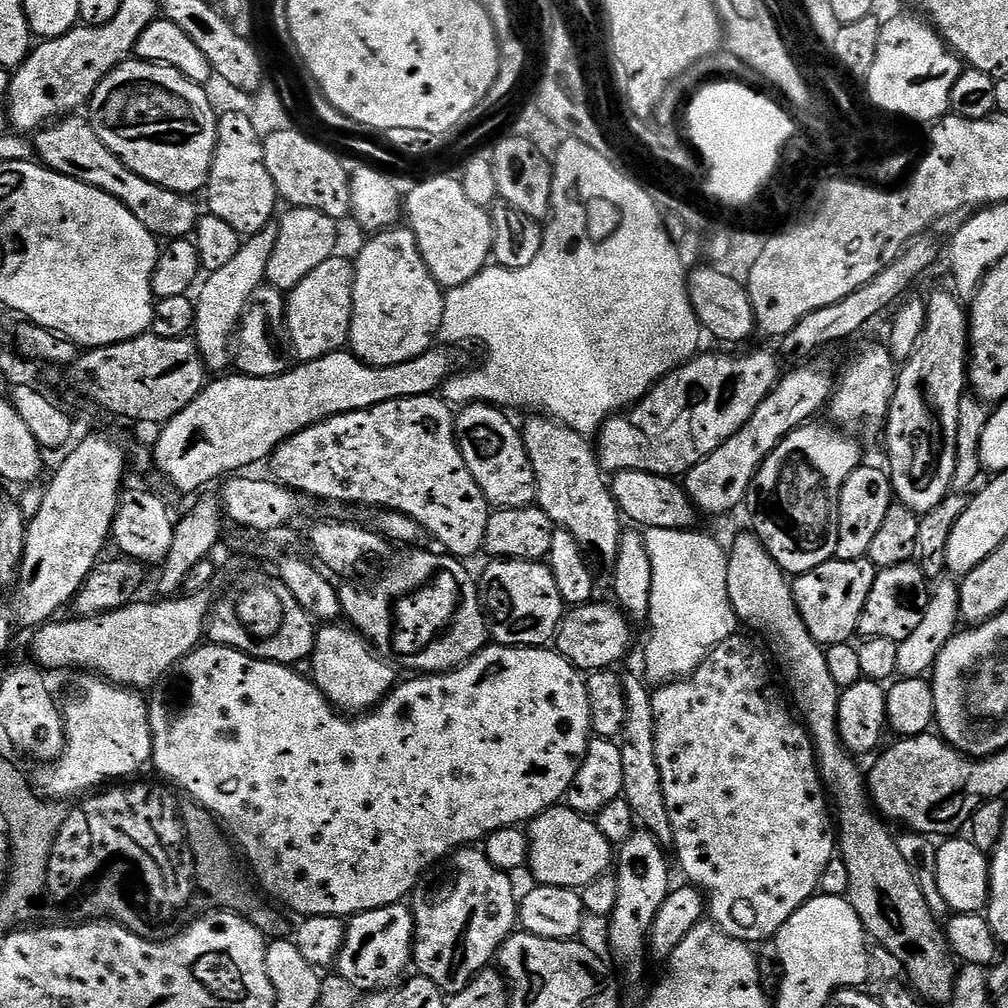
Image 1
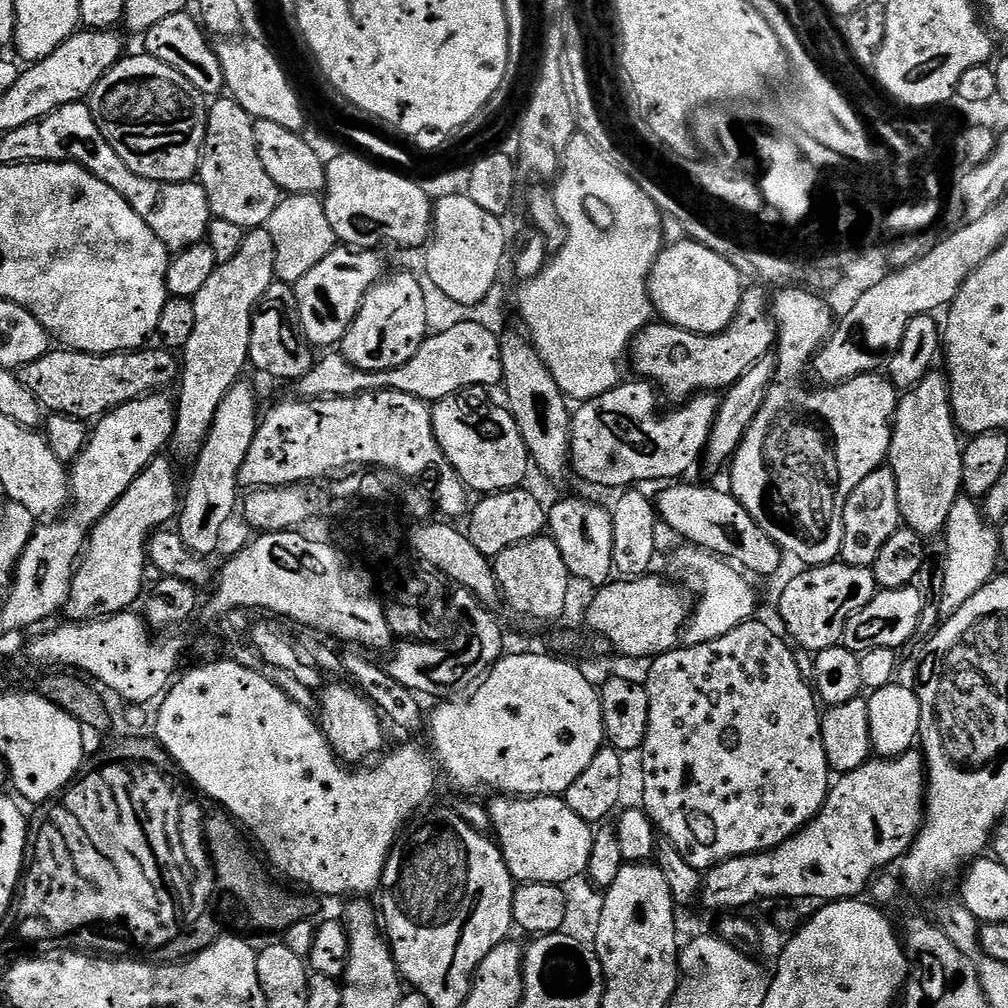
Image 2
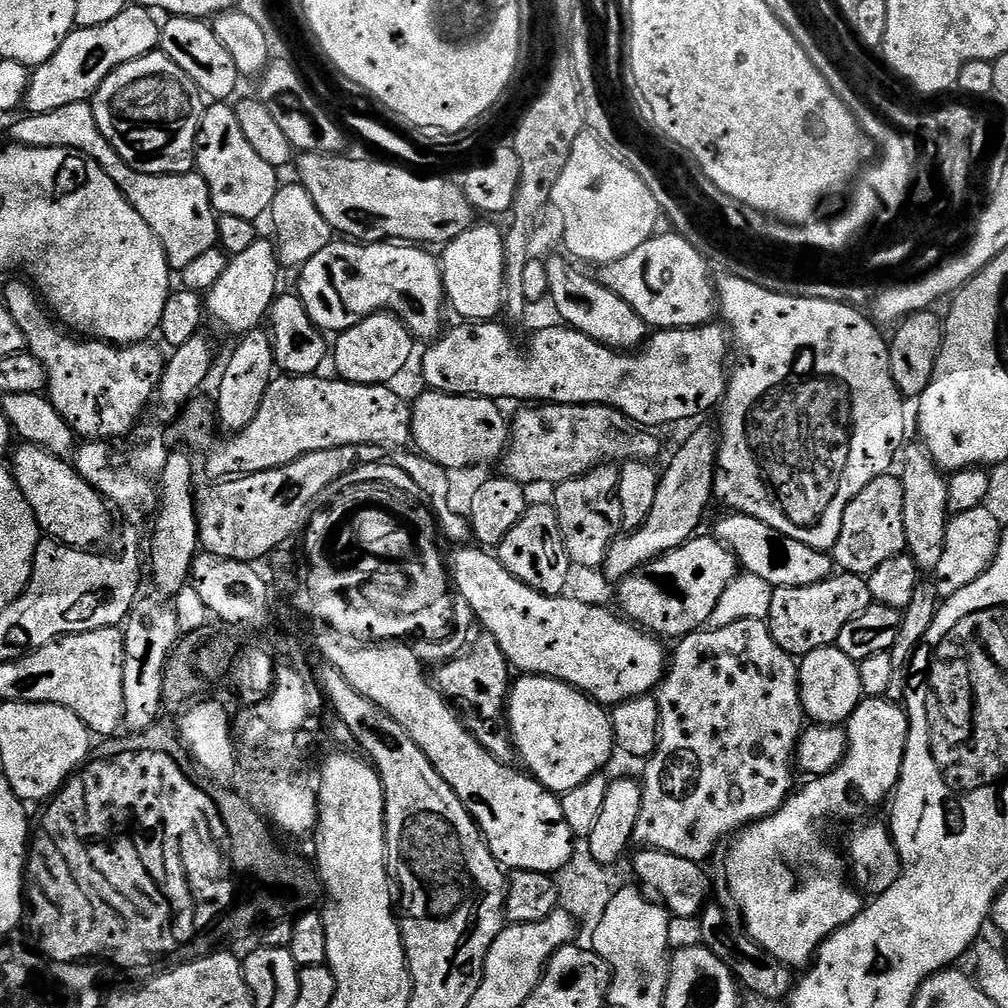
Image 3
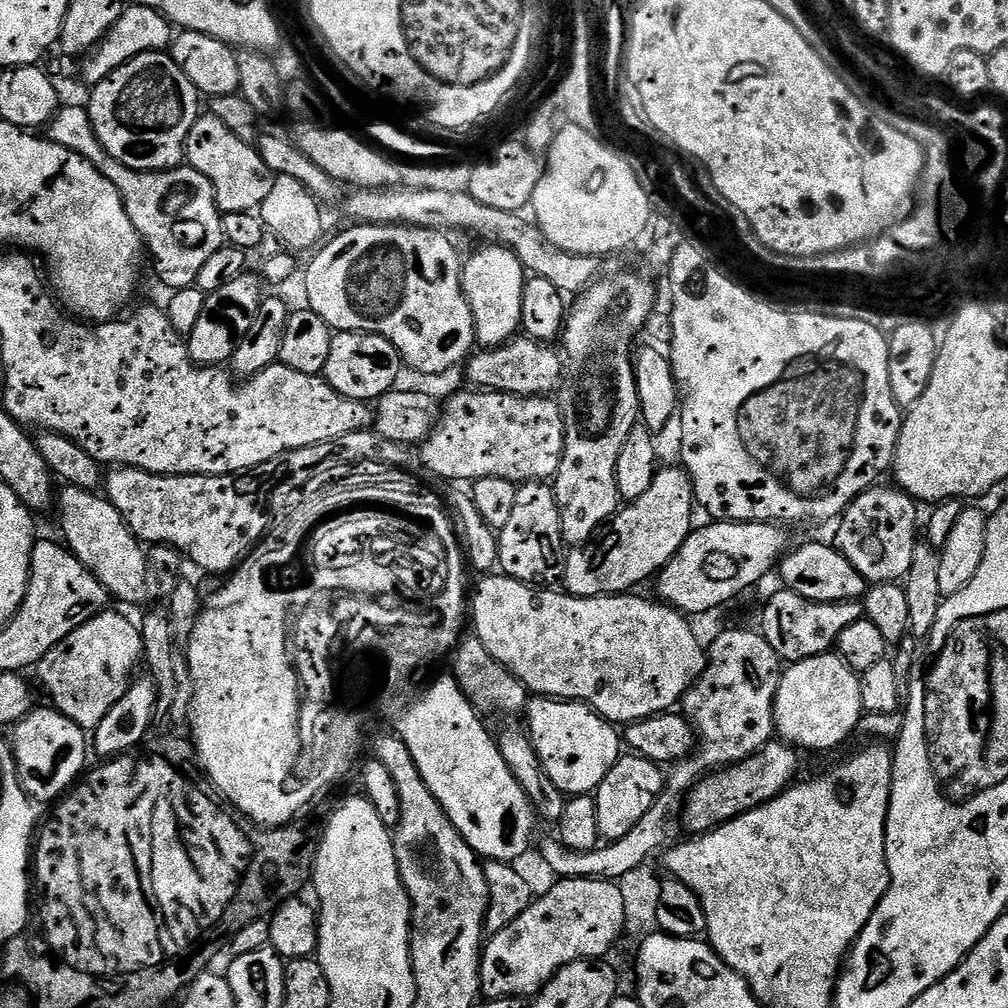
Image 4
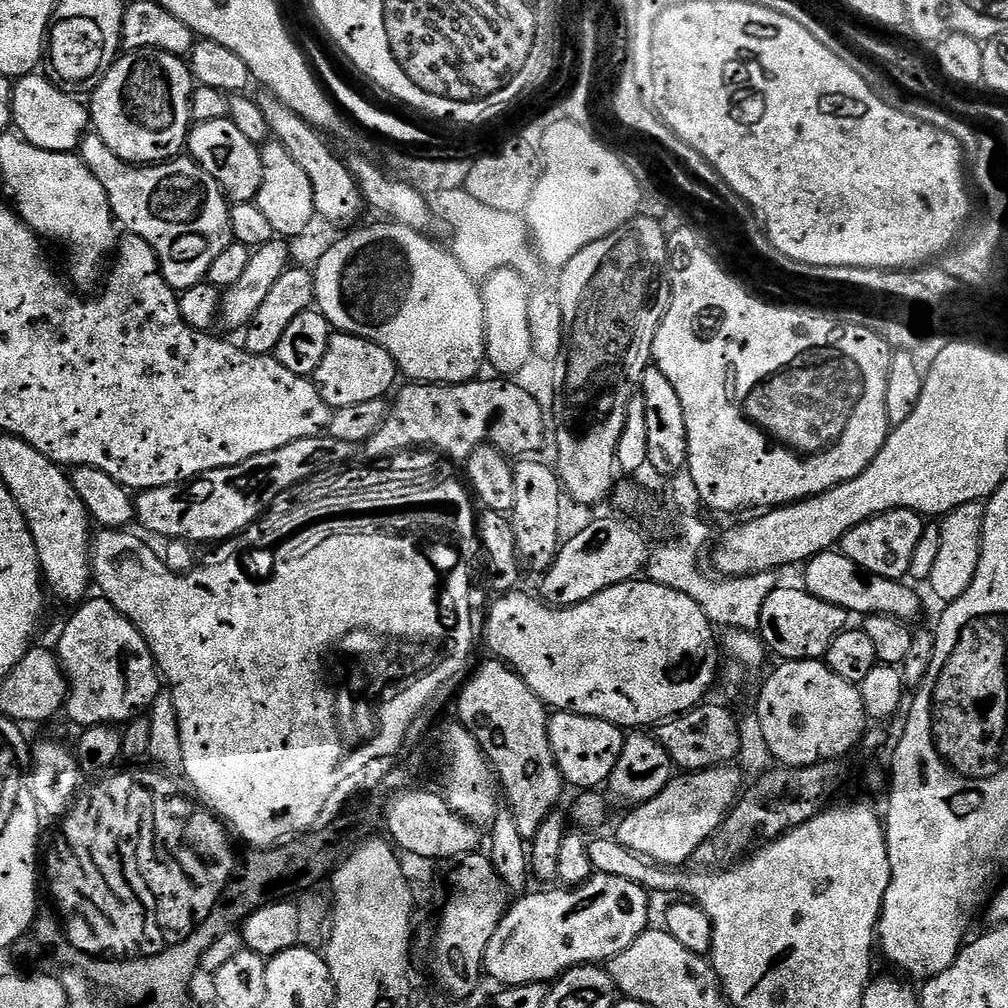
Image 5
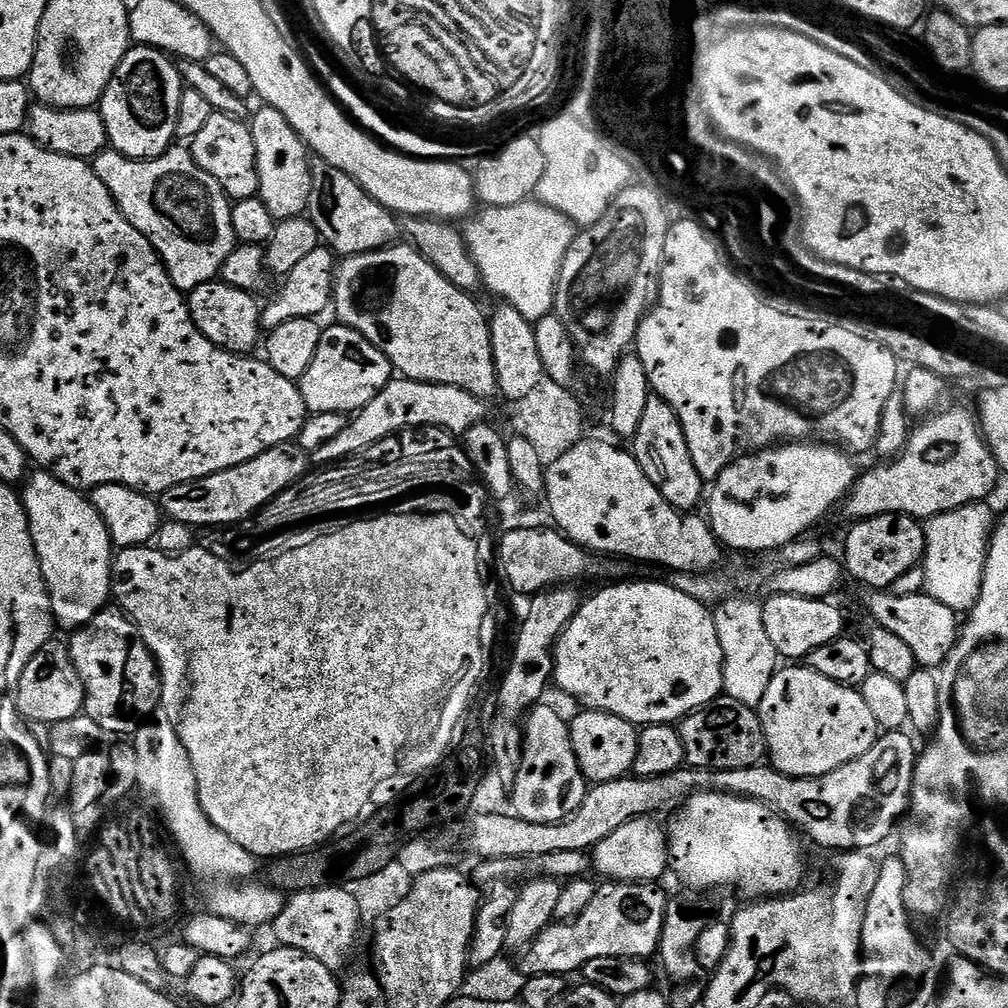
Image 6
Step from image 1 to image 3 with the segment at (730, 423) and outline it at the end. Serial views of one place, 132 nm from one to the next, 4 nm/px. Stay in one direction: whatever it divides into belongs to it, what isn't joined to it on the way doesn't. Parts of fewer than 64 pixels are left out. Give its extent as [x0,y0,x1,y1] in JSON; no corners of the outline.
[502,404,660,486]

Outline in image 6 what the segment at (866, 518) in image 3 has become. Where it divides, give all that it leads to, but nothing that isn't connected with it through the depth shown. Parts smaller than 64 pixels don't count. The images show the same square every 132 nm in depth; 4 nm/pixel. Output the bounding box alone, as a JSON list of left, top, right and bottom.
[842,512,925,590]

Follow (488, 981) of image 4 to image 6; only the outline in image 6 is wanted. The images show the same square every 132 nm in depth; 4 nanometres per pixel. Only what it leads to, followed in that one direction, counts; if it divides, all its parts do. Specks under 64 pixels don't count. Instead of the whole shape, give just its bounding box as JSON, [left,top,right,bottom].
[518,882,669,977]

